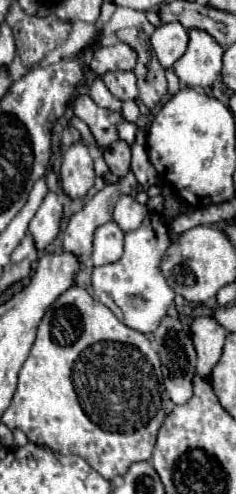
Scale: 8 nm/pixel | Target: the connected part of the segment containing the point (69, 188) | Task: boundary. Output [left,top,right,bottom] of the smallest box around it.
[61,141,93,197]

